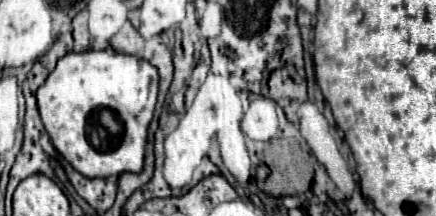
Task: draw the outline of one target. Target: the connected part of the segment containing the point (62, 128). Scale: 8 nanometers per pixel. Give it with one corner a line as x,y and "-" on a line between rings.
112,49
68,53
50,73
46,83
38,89
36,101
42,123
52,139
52,145
62,157
84,177
110,177
120,173
140,173
144,163
144,147
148,123
152,121
158,95
158,71
148,61
122,55

